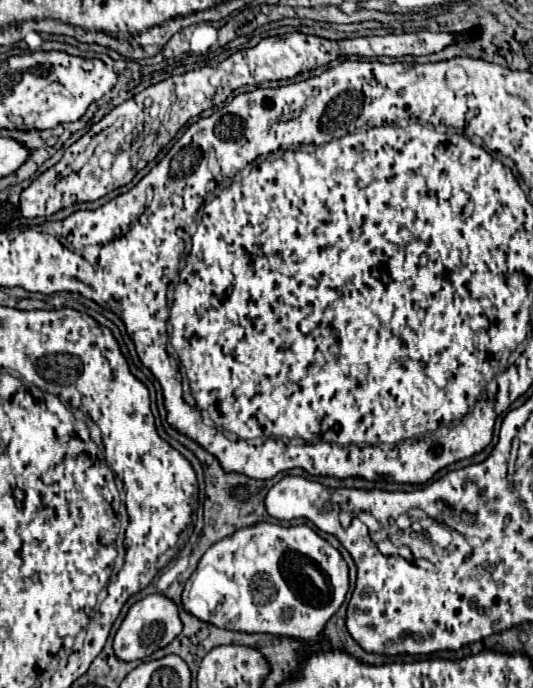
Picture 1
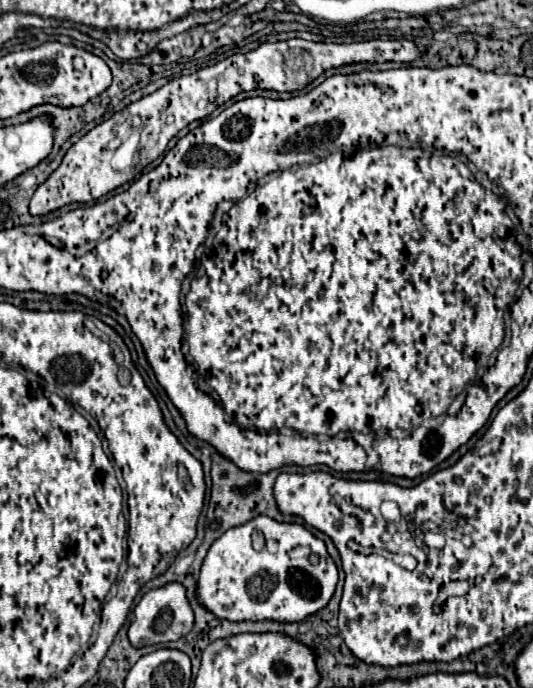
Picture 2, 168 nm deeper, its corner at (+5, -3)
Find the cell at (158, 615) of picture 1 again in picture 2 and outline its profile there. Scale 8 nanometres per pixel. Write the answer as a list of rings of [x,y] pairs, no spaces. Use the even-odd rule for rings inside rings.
[[[178,581],[166,583],[164,587],[150,589],[142,601],[134,609],[134,621],[128,629],[128,639],[134,647],[146,647],[146,645],[158,645],[176,641],[184,635],[188,635],[194,627],[194,613],[190,607],[190,601],[186,597],[186,587]]]

